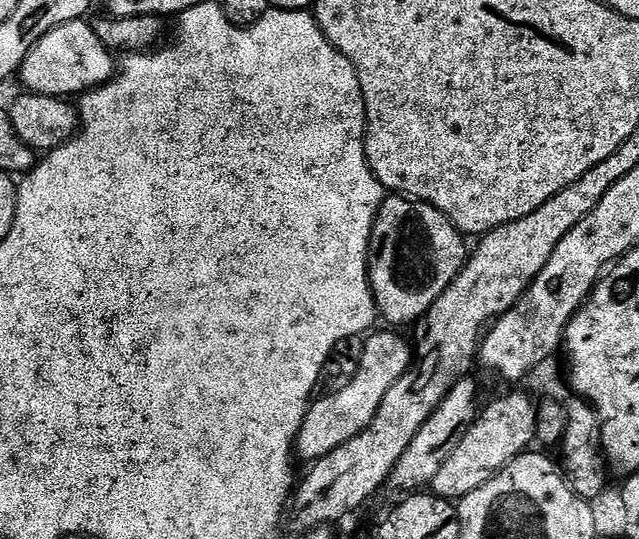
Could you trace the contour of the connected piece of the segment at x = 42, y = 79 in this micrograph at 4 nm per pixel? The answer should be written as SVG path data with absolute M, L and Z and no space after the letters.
M82 19L63 23L47 31L47 35L43 35L43 39L39 39L35 47L31 47L19 70L19 78L21 77L28 92L73 99L91 89L100 89L113 78L114 54L101 42L96 28L87 22L88 20Z

